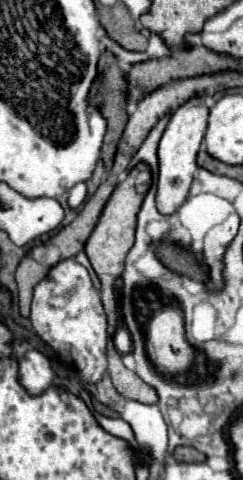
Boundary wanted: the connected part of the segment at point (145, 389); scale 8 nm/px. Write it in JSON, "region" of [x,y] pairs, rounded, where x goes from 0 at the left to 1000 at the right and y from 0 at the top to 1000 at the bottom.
{"region":[[[449,694],[449,719],[440,719],[440,748],[449,748],[449,781],[465,790],[473,810],[514,827],[514,831],[547,831],[572,840],[646,840],[654,823],[630,806],[613,806],[605,798],[588,798],[547,773],[531,773],[506,756],[498,756],[498,740],[473,731],[465,715],[457,715],[457,698]]]}

